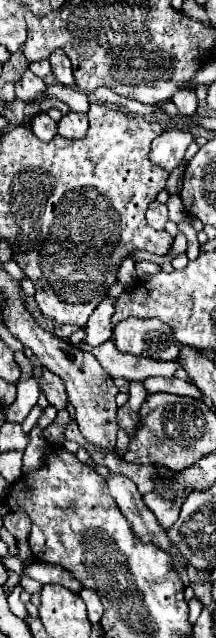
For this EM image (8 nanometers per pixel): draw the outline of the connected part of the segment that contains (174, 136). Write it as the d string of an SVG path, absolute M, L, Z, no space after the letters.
M166 128L158 138L154 138L150 148L150 162L172 172L184 158L186 148L192 142L192 134L182 128Z

